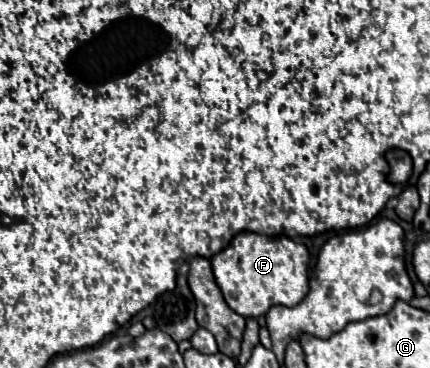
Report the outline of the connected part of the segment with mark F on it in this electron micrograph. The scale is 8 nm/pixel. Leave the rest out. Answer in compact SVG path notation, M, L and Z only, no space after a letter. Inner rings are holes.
M240 232L210 262L226 304L244 318L258 318L276 304L296 306L308 294L308 260L306 246L286 236Z

